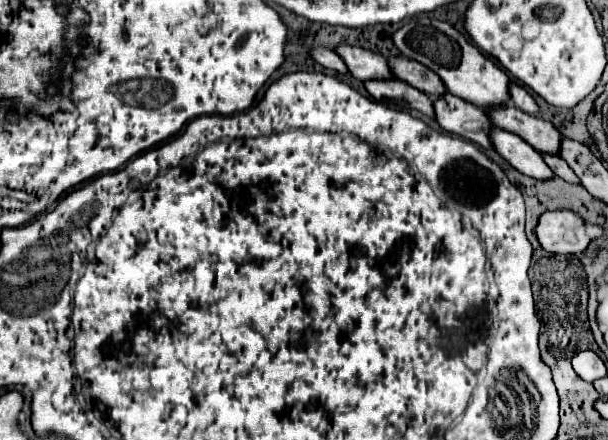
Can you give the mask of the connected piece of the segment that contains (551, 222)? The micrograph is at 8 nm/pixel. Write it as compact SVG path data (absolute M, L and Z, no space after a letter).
M547 211L535 227L539 245L549 253L579 255L587 249L589 237L585 223L573 211Z

